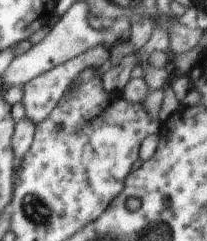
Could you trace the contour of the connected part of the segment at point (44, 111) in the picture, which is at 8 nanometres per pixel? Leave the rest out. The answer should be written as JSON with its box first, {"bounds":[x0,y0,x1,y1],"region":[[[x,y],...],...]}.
{"bounds":[21,46,109,125],"region":[[[99,46],[29,81],[24,86],[21,101],[26,110],[26,118],[36,125],[50,118],[61,102],[61,94],[75,83],[75,79],[79,79],[79,75],[83,75],[83,71],[90,70],[91,67],[100,67],[105,61],[109,61],[109,57],[109,49]]]}

